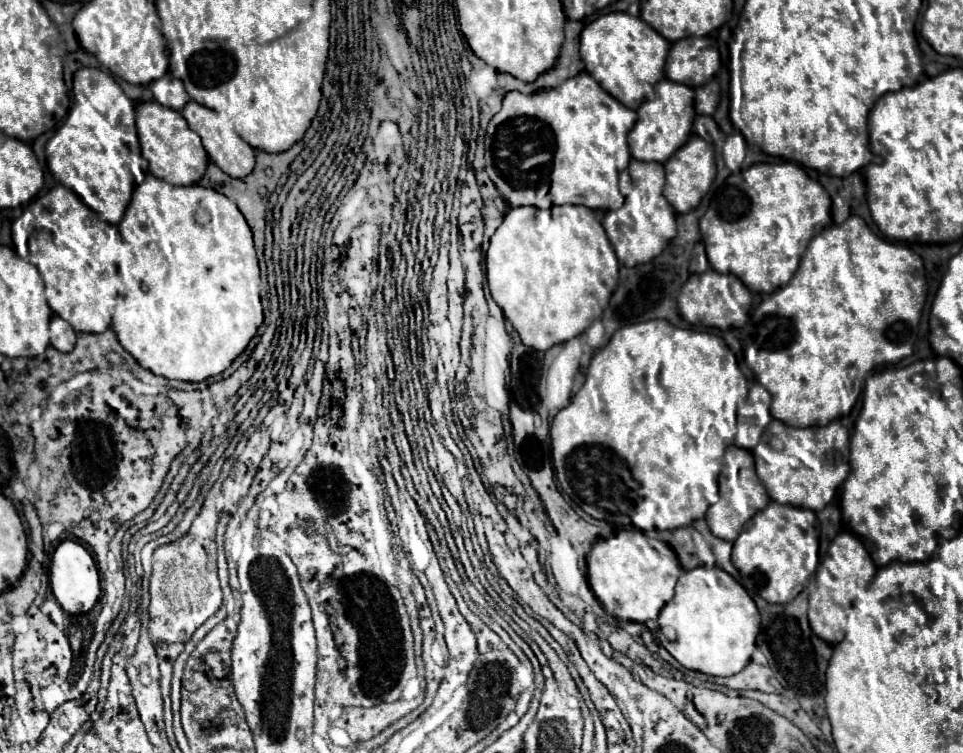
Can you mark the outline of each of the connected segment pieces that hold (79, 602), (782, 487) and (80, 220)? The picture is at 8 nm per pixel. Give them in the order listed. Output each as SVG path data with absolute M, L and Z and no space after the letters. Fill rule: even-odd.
M61 541L53 553L51 559L51 569L49 569L49 583L51 583L51 591L57 597L59 605L71 613L87 613L93 609L93 605L97 603L99 595L101 595L101 585L99 585L99 571L97 565L91 557L91 553L77 541Z
M773 419L759 441L759 447L753 449L753 457L757 475L773 501L821 511L835 497L843 479L849 475L849 435L839 421L825 427L797 429ZM775 439L781 441L781 449L771 445Z
M57 185L47 195L33 199L27 209L33 213L35 221L33 233L29 235L29 241L25 241L25 259L41 273L49 307L59 317L69 321L79 333L107 331L119 291L119 229L107 221L101 221L71 189L63 185Z

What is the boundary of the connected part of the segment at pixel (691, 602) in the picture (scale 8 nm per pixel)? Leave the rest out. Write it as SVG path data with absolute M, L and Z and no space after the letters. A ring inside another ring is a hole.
M697 567L691 571L685 571L675 587L675 597L661 609L657 621L659 622L659 635L655 635L661 645L687 669L705 673L705 675L737 675L743 671L743 667L749 663L751 653L755 651L755 639L759 633L761 615L757 611L755 601L749 597L749 593L723 569L719 567ZM671 627L674 632L663 632ZM665 635L675 635L675 639L667 639Z

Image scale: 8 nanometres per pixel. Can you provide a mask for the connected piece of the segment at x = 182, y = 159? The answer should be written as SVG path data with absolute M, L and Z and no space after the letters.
M147 101L136 106L135 123L143 157L148 161L148 170L171 185L193 185L203 177L209 157L201 145L199 135L189 129L183 115L175 109L163 107L161 103Z

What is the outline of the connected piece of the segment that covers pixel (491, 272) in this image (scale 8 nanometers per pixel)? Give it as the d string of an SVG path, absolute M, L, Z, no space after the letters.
M572 204L543 210L533 206L509 209L503 223L491 237L485 265L487 283L495 303L503 309L505 319L509 319L519 333L523 345L537 351L545 351L581 335L608 306L619 277L619 262L603 225L589 207Z

